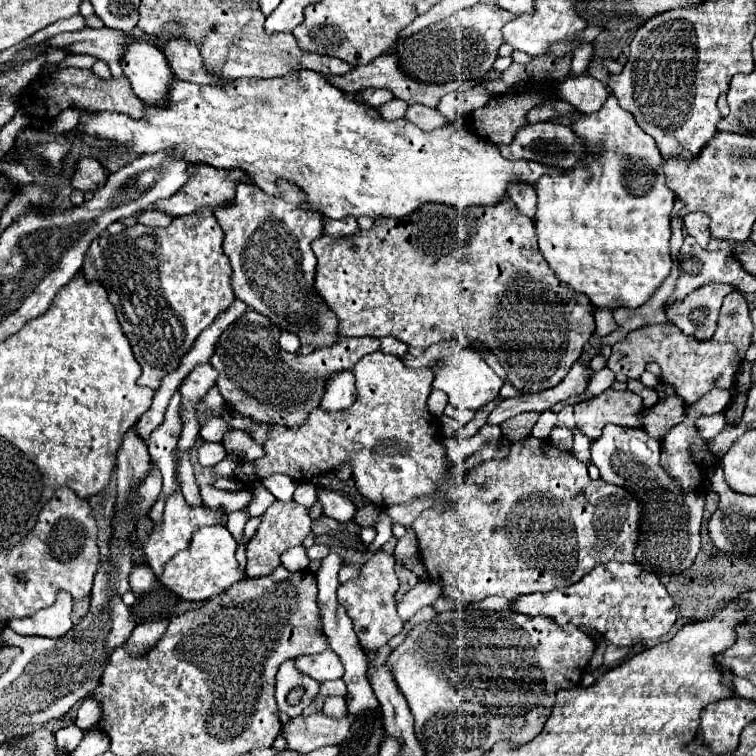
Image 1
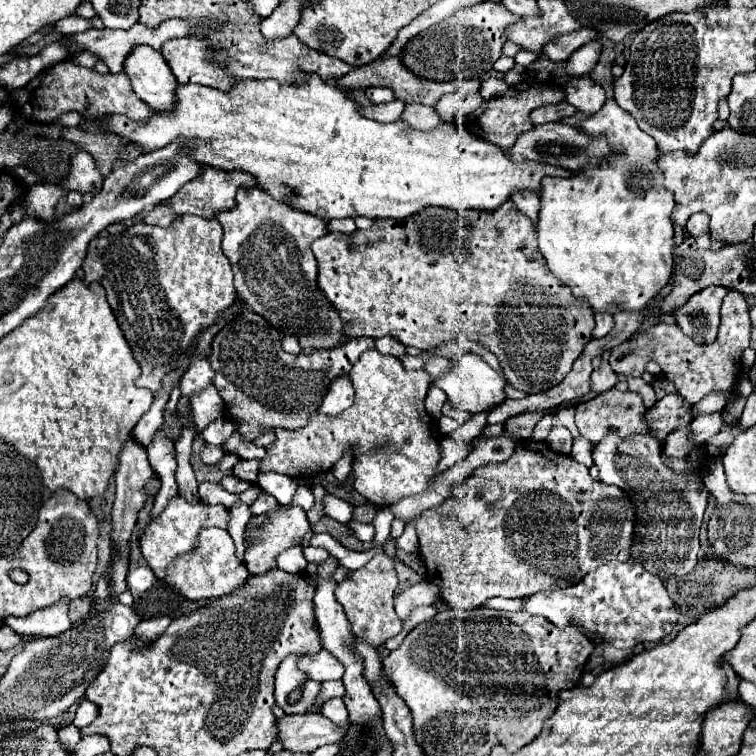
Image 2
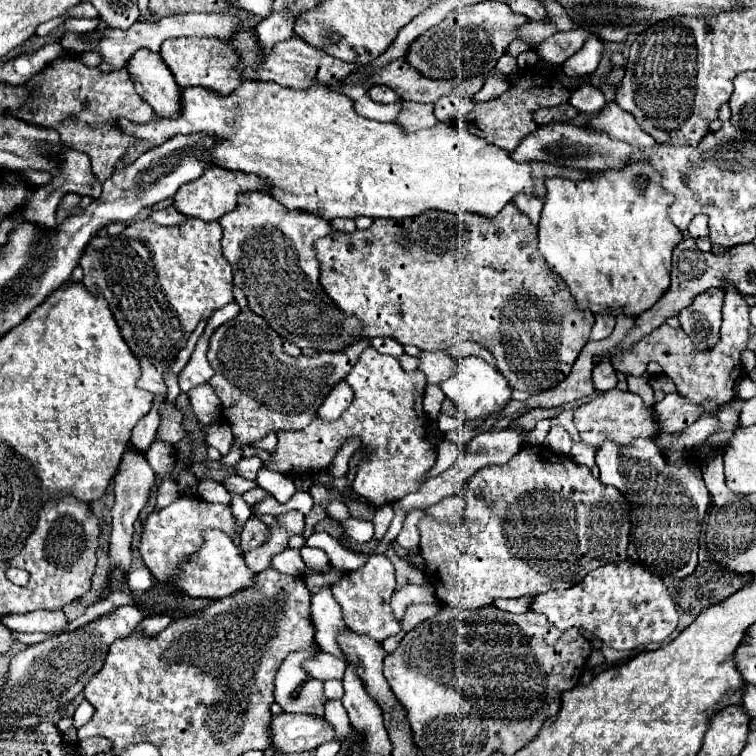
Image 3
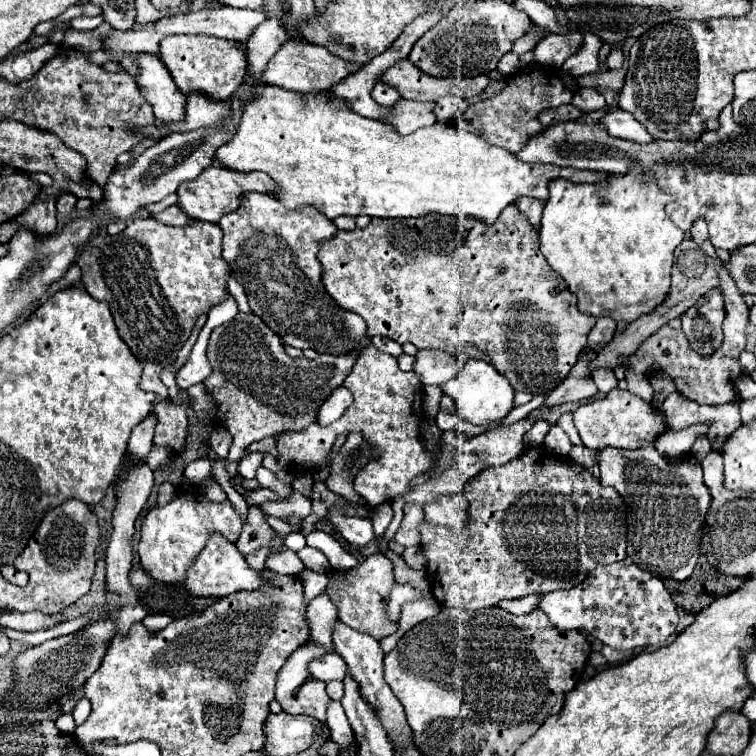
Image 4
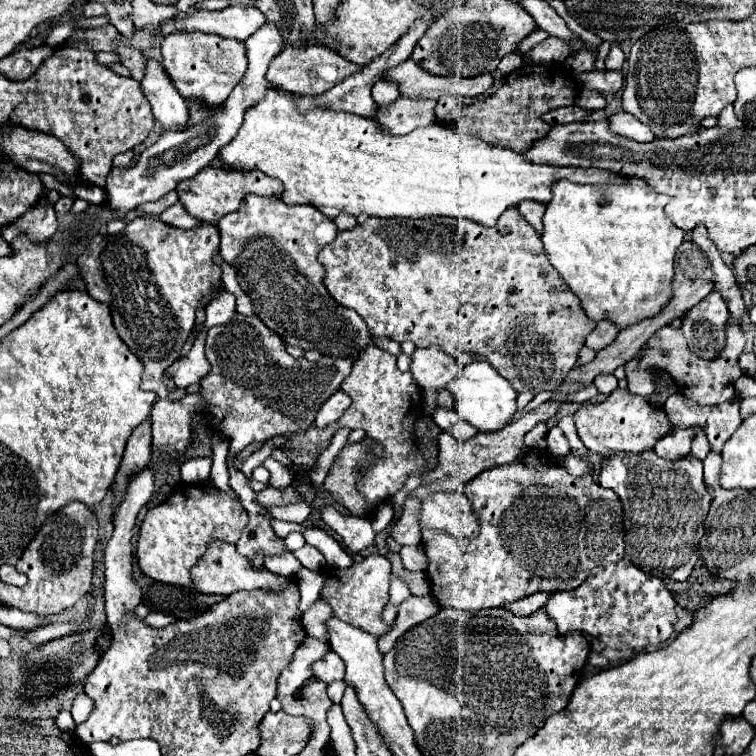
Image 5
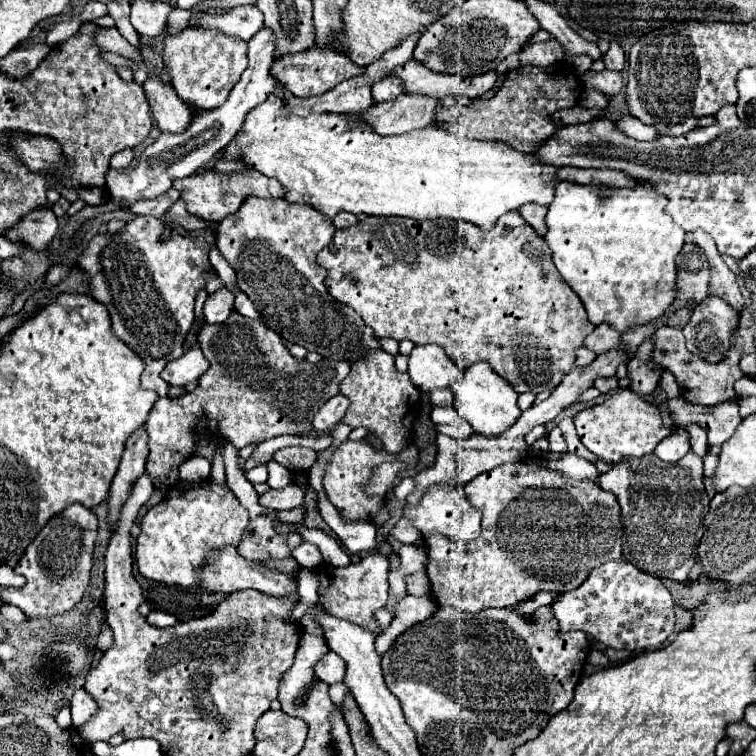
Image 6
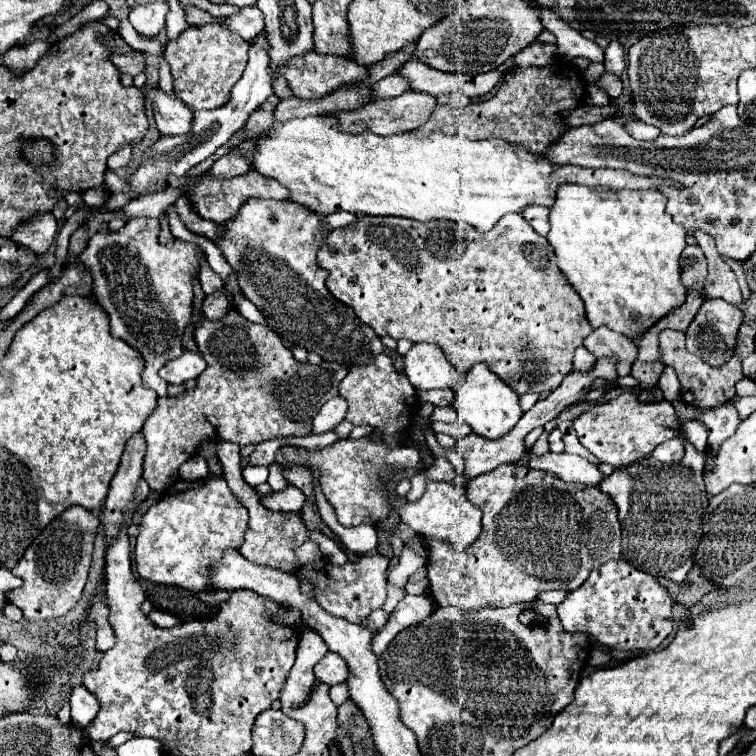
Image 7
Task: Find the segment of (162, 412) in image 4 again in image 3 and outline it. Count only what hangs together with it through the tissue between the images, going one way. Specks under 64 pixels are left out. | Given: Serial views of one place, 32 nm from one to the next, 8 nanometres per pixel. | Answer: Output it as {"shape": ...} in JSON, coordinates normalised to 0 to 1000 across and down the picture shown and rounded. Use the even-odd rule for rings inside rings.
{"shape":[[[217,534],[212,540],[214,545],[214,561],[209,566],[206,579],[217,582],[217,585],[228,585],[230,590],[243,579],[243,566],[241,566],[241,545],[235,540],[225,540],[222,534]]]}

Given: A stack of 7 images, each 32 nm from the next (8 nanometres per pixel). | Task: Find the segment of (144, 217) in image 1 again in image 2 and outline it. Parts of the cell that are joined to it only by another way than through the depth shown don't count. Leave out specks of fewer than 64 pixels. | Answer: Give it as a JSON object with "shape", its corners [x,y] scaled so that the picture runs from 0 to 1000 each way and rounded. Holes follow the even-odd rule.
{"shape":[[[206,272],[204,278],[188,286],[190,296],[204,296],[204,299],[225,299],[230,291],[233,286],[228,286],[228,280],[222,280],[217,272]]]}

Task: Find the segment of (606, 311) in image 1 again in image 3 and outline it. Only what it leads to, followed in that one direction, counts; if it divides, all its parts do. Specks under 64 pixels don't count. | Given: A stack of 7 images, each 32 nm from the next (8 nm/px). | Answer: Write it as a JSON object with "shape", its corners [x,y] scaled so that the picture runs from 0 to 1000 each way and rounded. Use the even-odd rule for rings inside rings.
{"shape":[[[788,415],[788,429],[780,439],[780,450],[796,450],[802,447],[812,434],[812,418],[807,415]]]}

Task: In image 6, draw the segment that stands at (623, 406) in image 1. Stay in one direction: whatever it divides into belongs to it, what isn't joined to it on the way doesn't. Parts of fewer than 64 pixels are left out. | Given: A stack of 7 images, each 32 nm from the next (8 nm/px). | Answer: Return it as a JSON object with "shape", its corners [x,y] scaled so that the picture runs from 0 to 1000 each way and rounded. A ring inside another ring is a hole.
{"shape":[[[817,516],[800,532],[765,546],[758,556],[770,587],[802,611],[817,611],[828,603],[852,603],[862,598],[873,582],[892,571],[881,534],[862,537],[833,516]]]}

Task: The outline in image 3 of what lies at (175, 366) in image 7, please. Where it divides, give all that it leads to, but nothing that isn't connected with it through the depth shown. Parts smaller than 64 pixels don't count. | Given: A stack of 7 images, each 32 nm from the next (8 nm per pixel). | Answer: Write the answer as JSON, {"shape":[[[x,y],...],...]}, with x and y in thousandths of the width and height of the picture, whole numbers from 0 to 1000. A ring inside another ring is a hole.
{"shape":[[[259,455],[259,463],[251,474],[251,479],[243,484],[243,489],[235,495],[235,508],[241,519],[251,519],[254,513],[265,508],[275,508],[275,503],[283,497],[280,484],[272,476],[272,460]]]}

